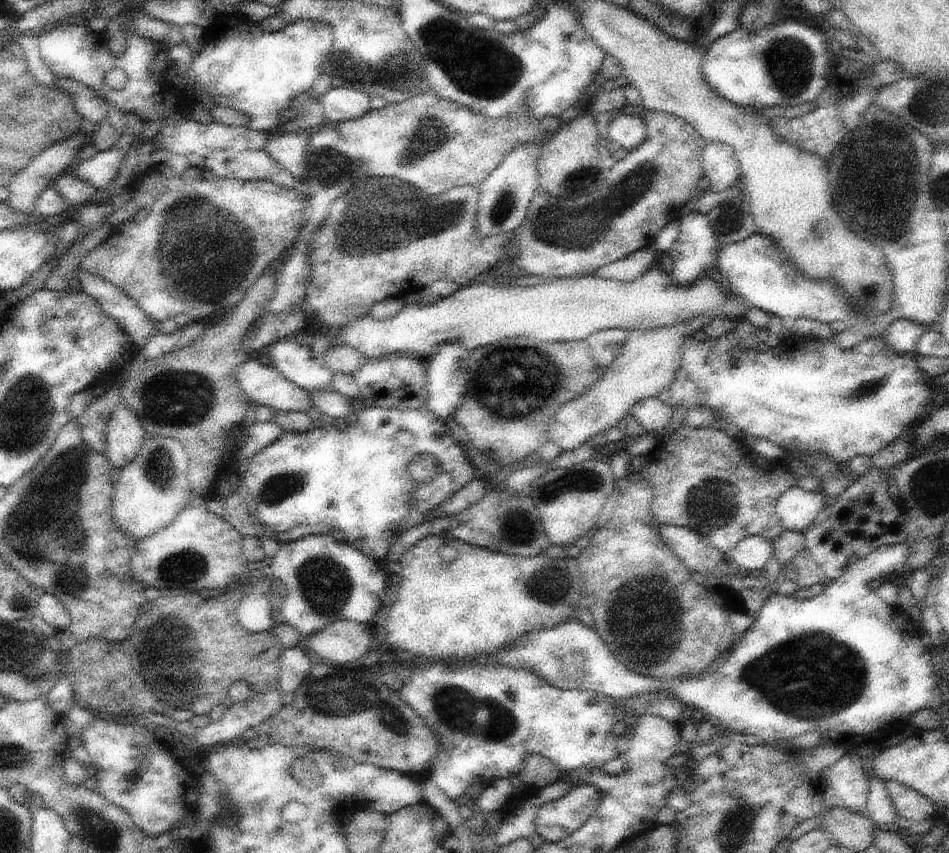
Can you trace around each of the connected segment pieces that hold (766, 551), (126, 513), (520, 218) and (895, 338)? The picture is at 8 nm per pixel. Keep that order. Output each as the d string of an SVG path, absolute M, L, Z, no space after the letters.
M760 535L741 540L728 554L731 562L750 573L764 573L766 562L773 556L773 542Z
M148 436L140 454L115 474L114 482L114 520L135 542L172 524L186 507L198 502L189 481L189 454L174 437Z
M540 143L518 145L479 186L476 226L481 237L512 232L524 222L539 188L538 159L542 151L543 144Z
M896 319L884 332L885 343L899 355L911 355L929 328L910 319Z

